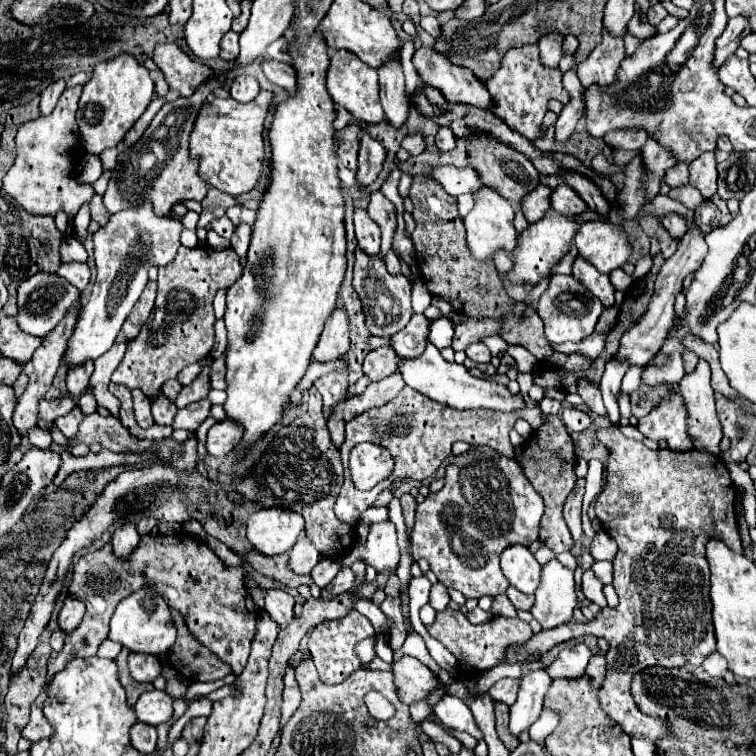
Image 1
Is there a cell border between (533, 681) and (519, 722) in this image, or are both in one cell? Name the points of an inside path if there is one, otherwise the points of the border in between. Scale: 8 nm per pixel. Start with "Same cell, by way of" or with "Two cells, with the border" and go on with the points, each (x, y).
Same cell, by way of (523, 702)

